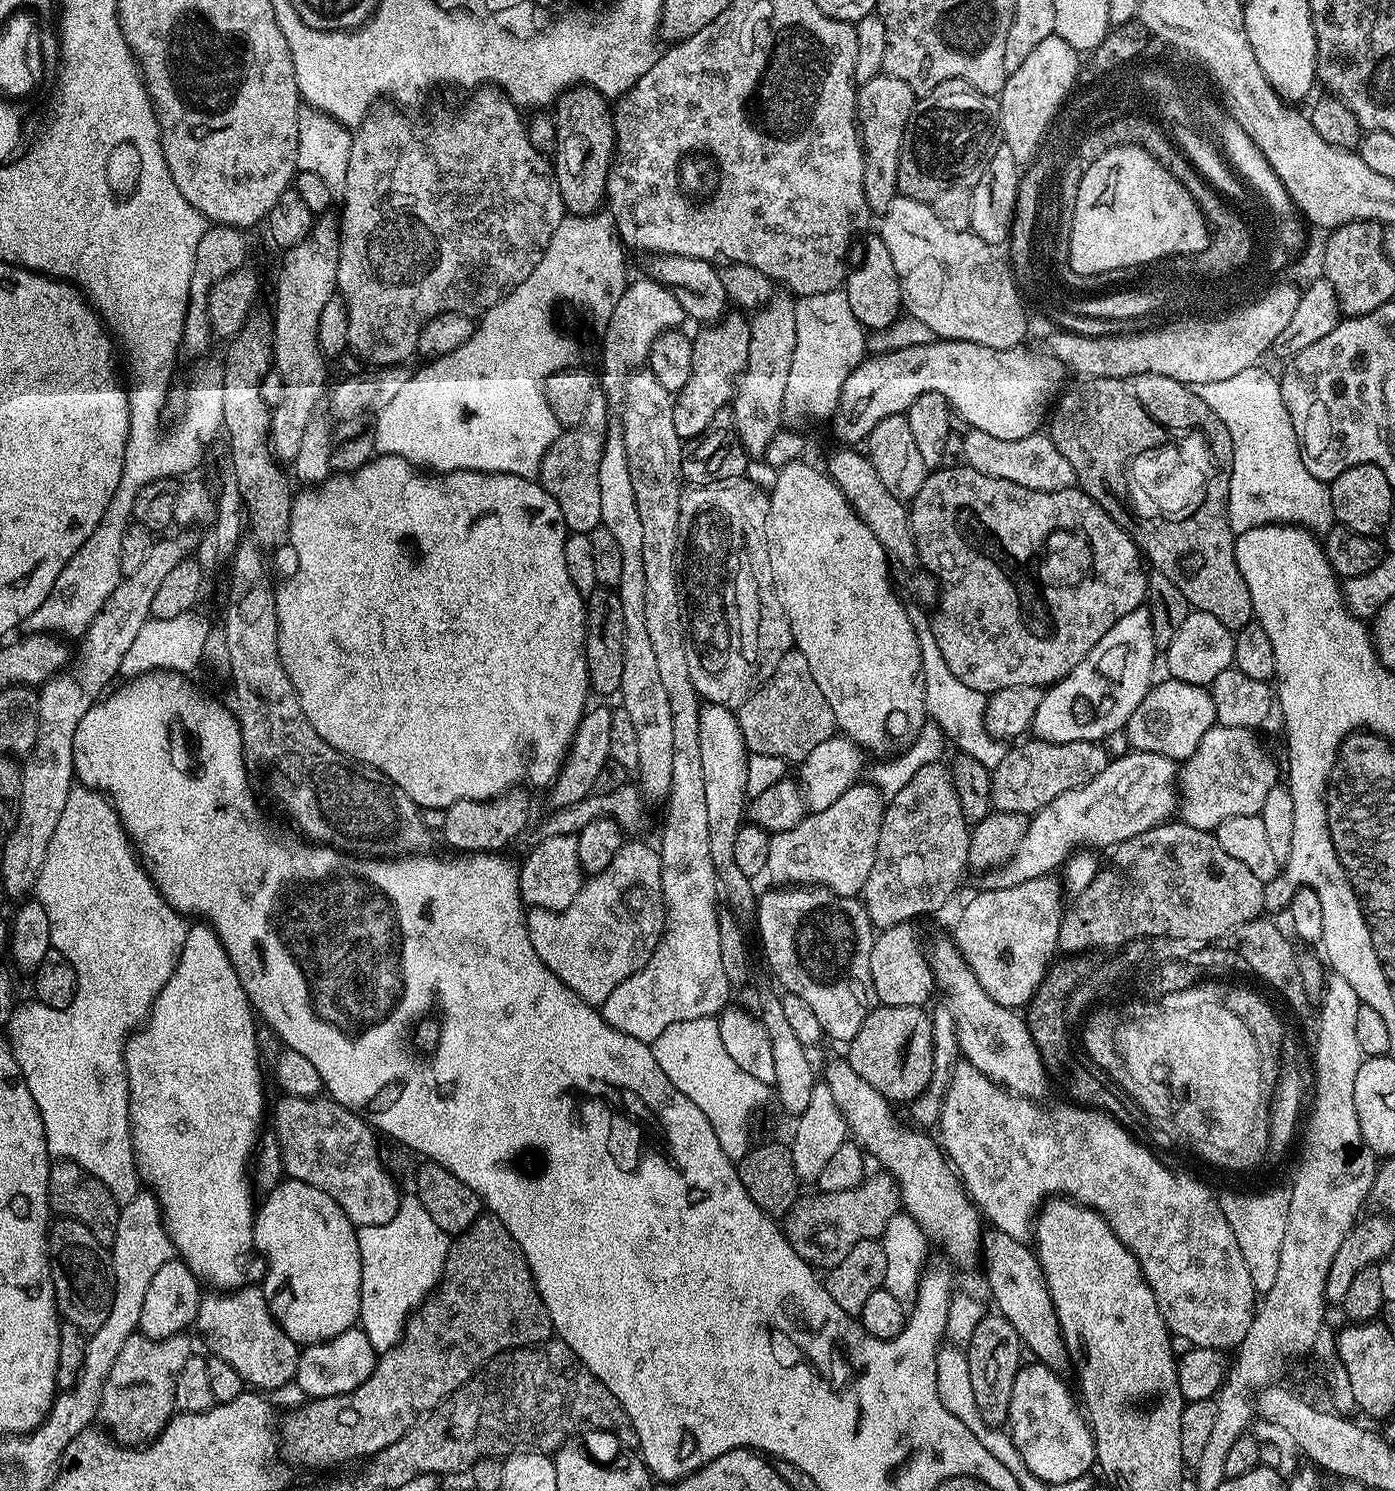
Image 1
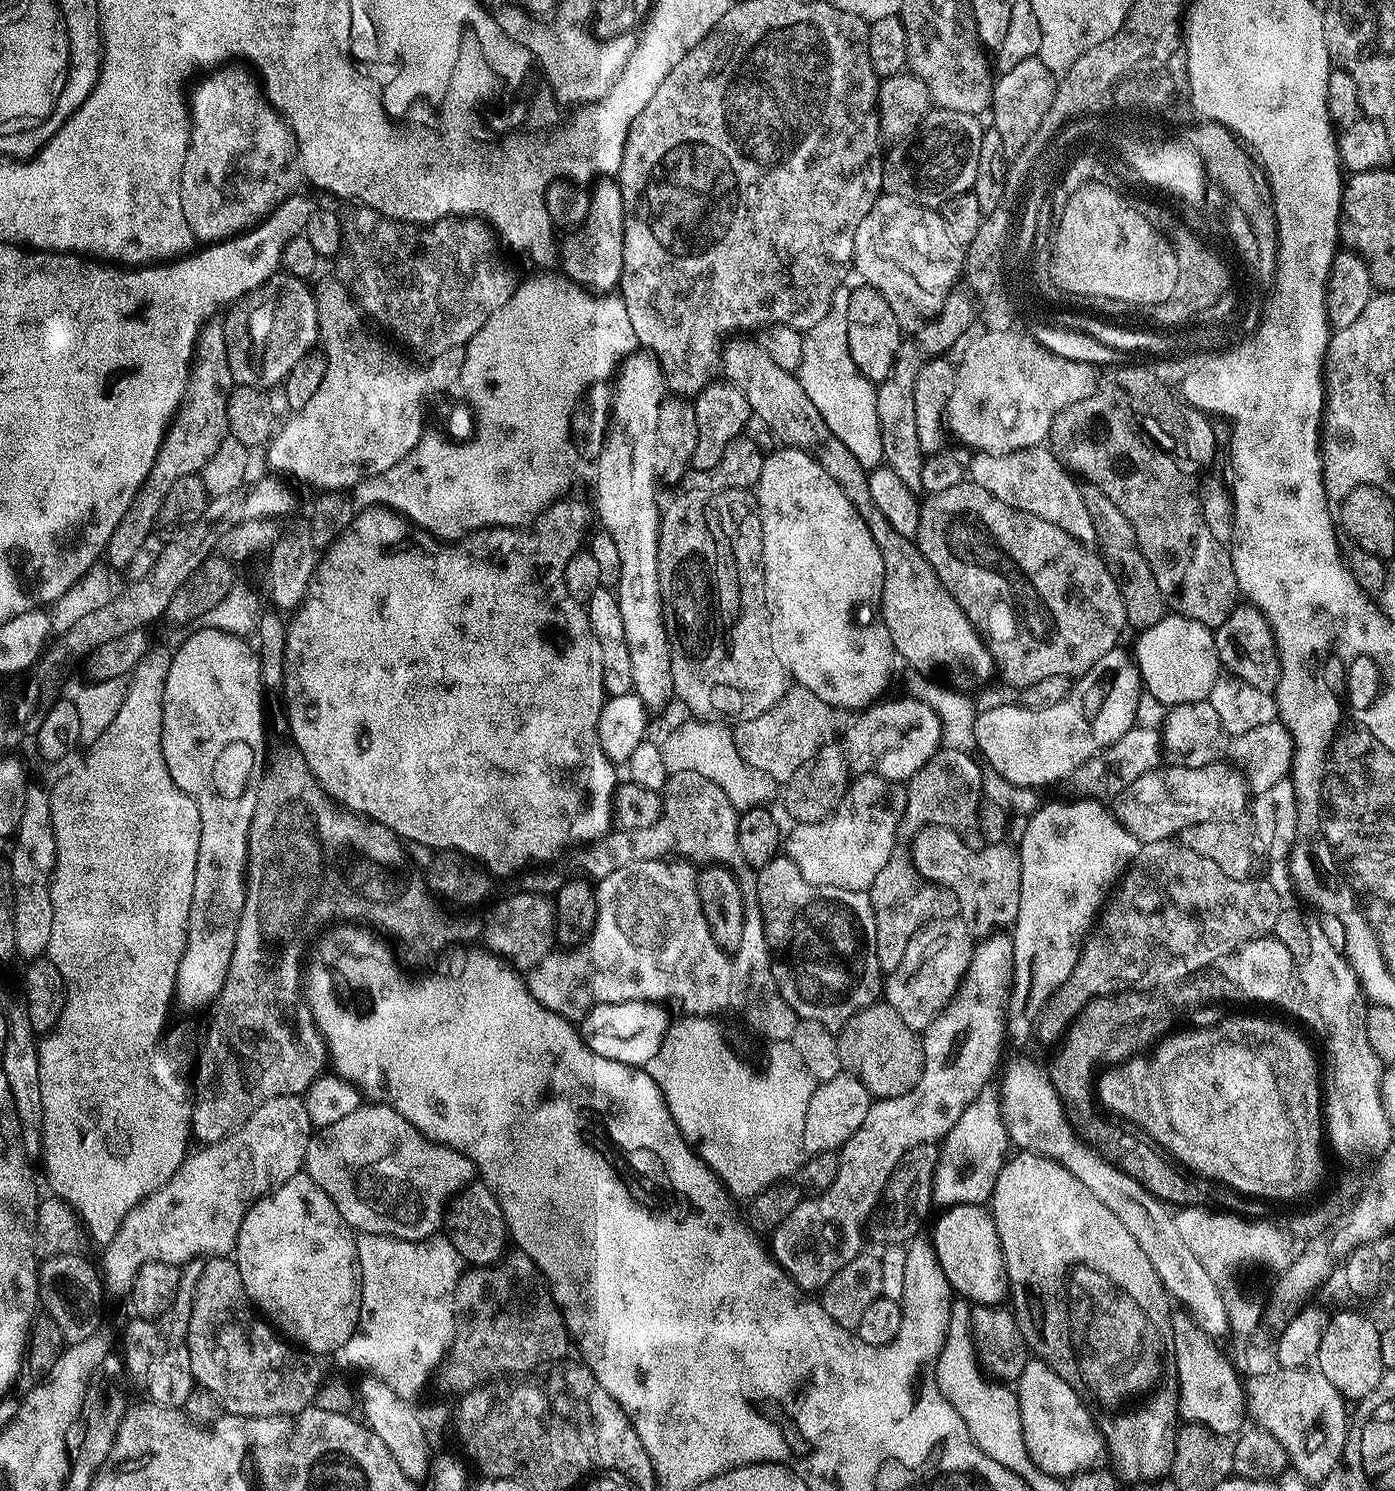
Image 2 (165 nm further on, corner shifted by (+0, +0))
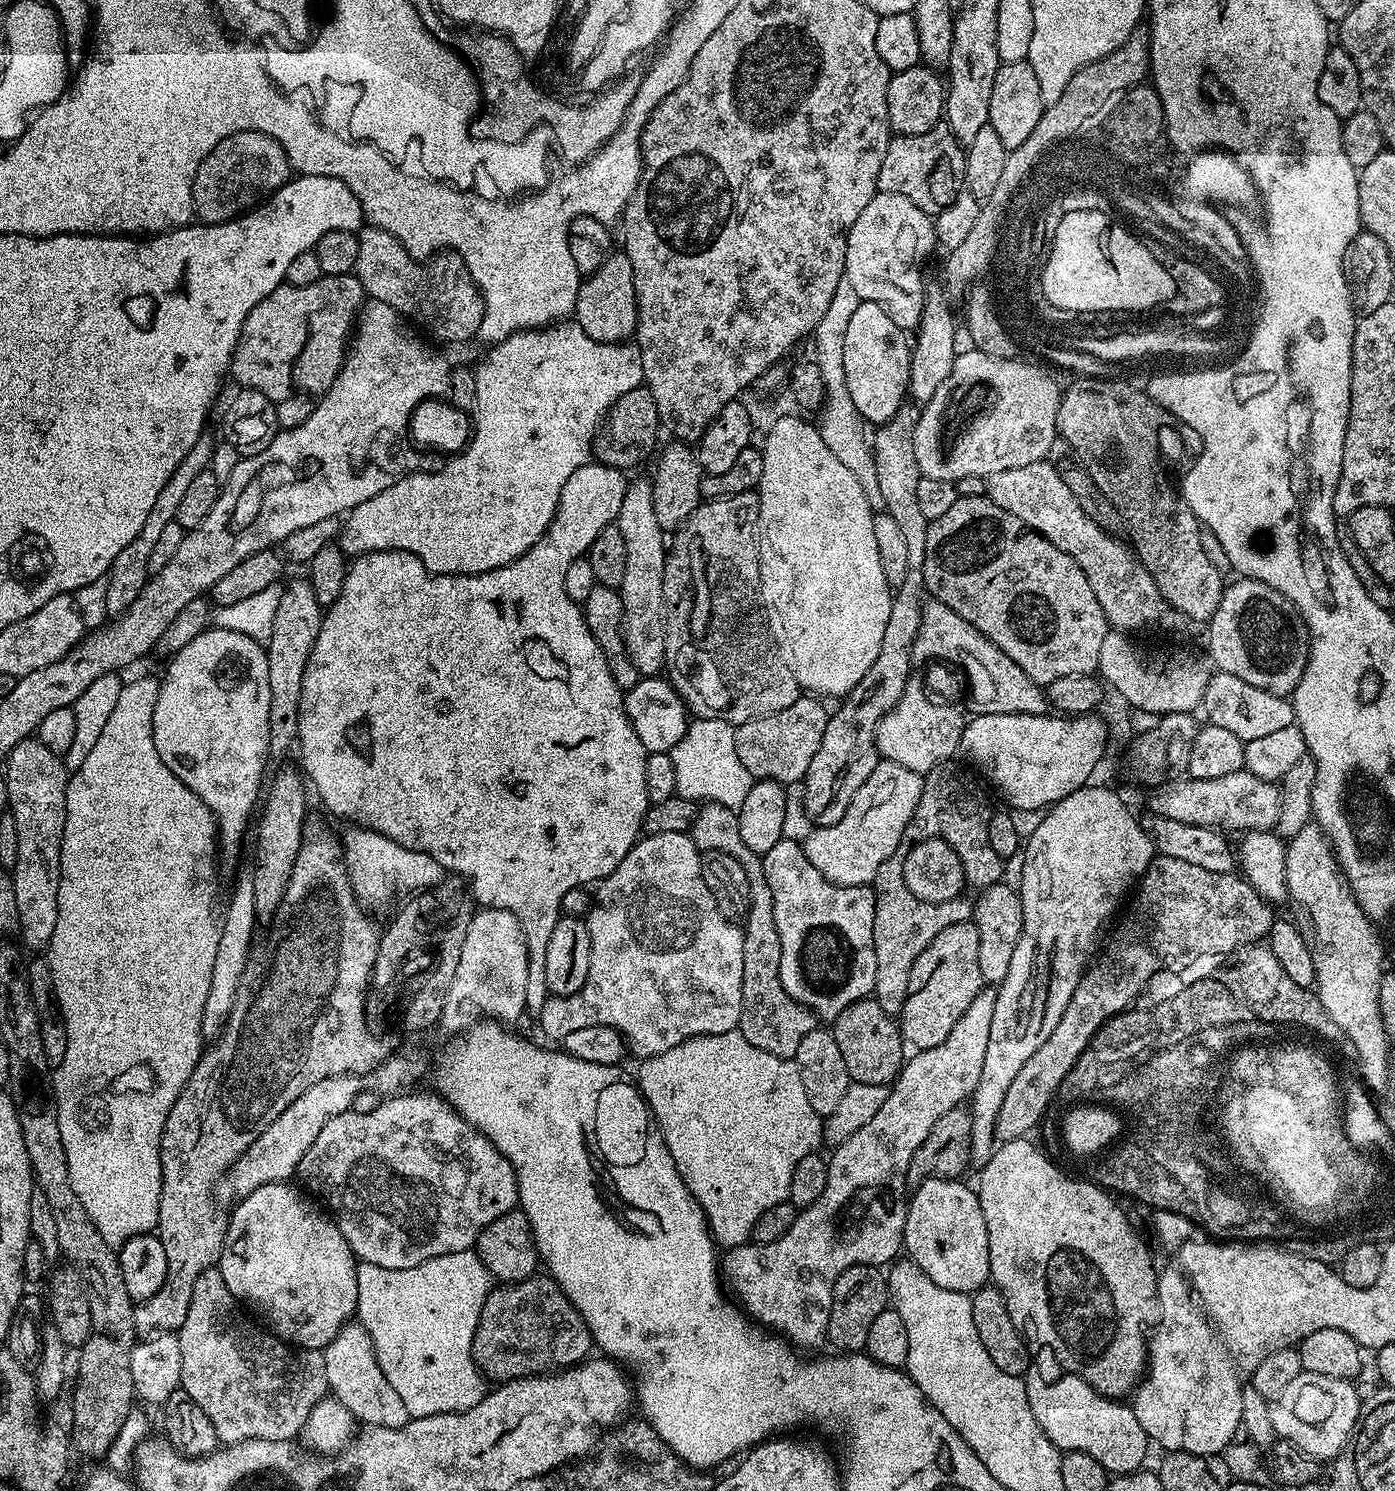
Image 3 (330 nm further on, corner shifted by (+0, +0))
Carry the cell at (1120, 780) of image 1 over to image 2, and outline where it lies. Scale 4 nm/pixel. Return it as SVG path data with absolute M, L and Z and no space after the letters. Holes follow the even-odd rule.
M1217 762L1198 766L1195 770L1176 767L1161 766L1142 774L1138 782L1130 782L1130 786L1115 797L1116 821L1143 843L1171 840L1198 822L1231 817L1239 813L1236 811L1244 803L1244 807L1249 803L1250 793L1244 778L1231 763Z

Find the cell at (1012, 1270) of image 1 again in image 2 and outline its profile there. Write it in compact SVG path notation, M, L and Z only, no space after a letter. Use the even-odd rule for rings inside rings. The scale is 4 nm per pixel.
M953 1204L941 1212L944 1213L937 1218L930 1239L953 1293L973 1305L1003 1305L1009 1295L1008 1275L991 1211L979 1204Z

